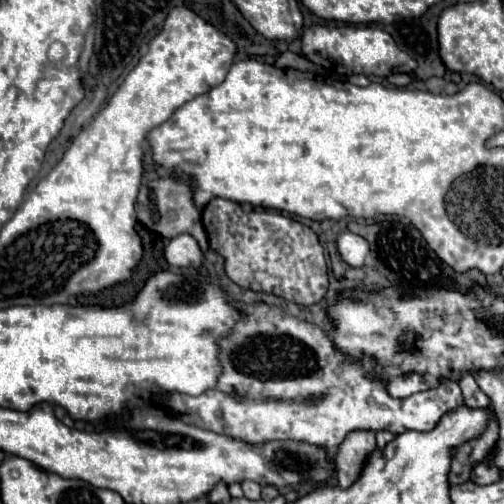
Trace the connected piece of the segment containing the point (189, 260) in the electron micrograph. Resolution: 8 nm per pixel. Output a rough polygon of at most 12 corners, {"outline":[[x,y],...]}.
{"outline":[[185,233],[169,241],[165,259],[175,267],[201,267],[197,241]]}

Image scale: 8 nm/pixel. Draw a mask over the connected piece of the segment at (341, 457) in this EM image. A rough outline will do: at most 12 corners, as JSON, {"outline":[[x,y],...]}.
{"outline":[[351,431],[335,453],[337,481],[347,489],[375,449],[373,431]]}

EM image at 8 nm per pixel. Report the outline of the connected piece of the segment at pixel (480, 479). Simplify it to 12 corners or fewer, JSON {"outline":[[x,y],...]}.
{"outline":[[491,455],[473,469],[471,479],[485,485],[499,479],[495,467],[487,467]]}

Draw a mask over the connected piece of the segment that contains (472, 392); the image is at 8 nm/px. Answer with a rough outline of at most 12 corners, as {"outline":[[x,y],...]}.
{"outline":[[471,373],[459,377],[463,399],[469,407],[489,407],[489,397]]}

